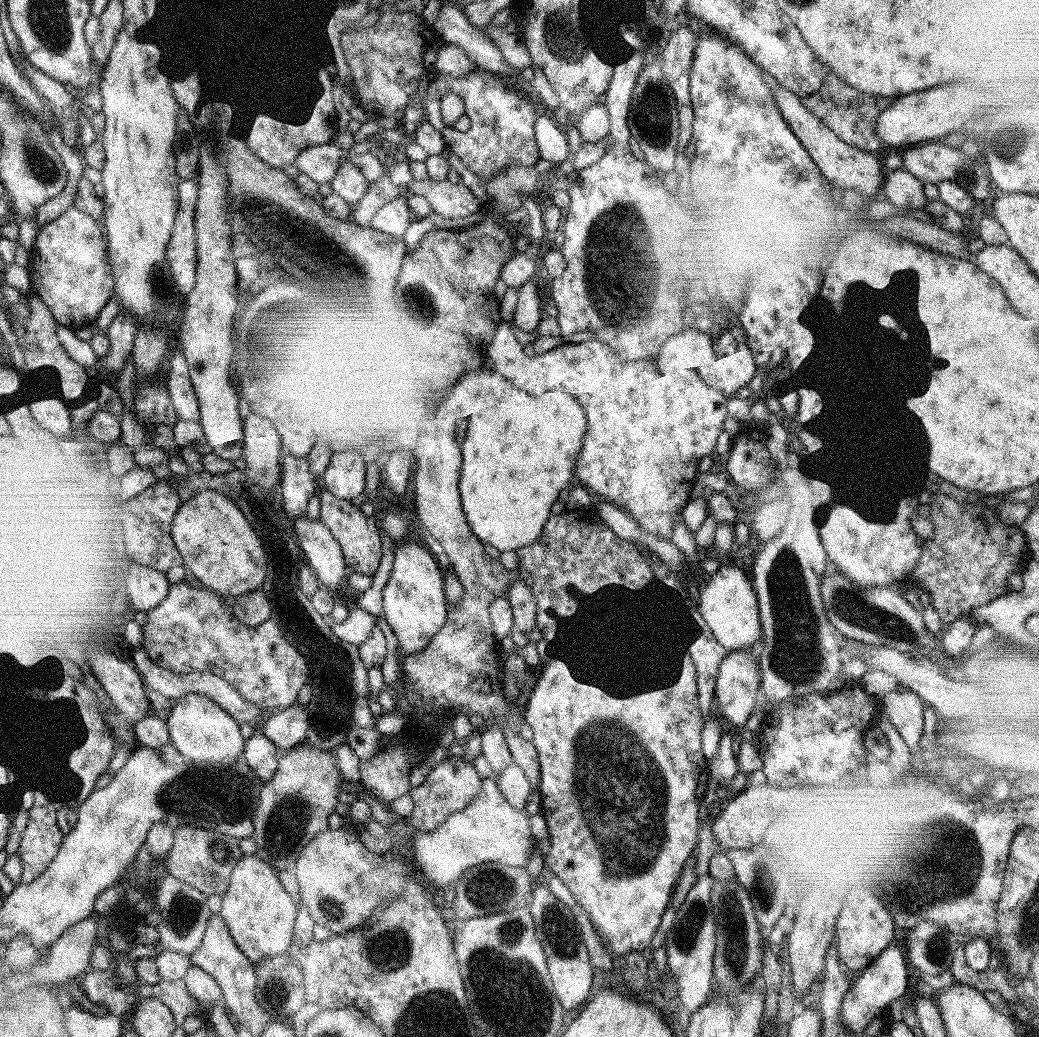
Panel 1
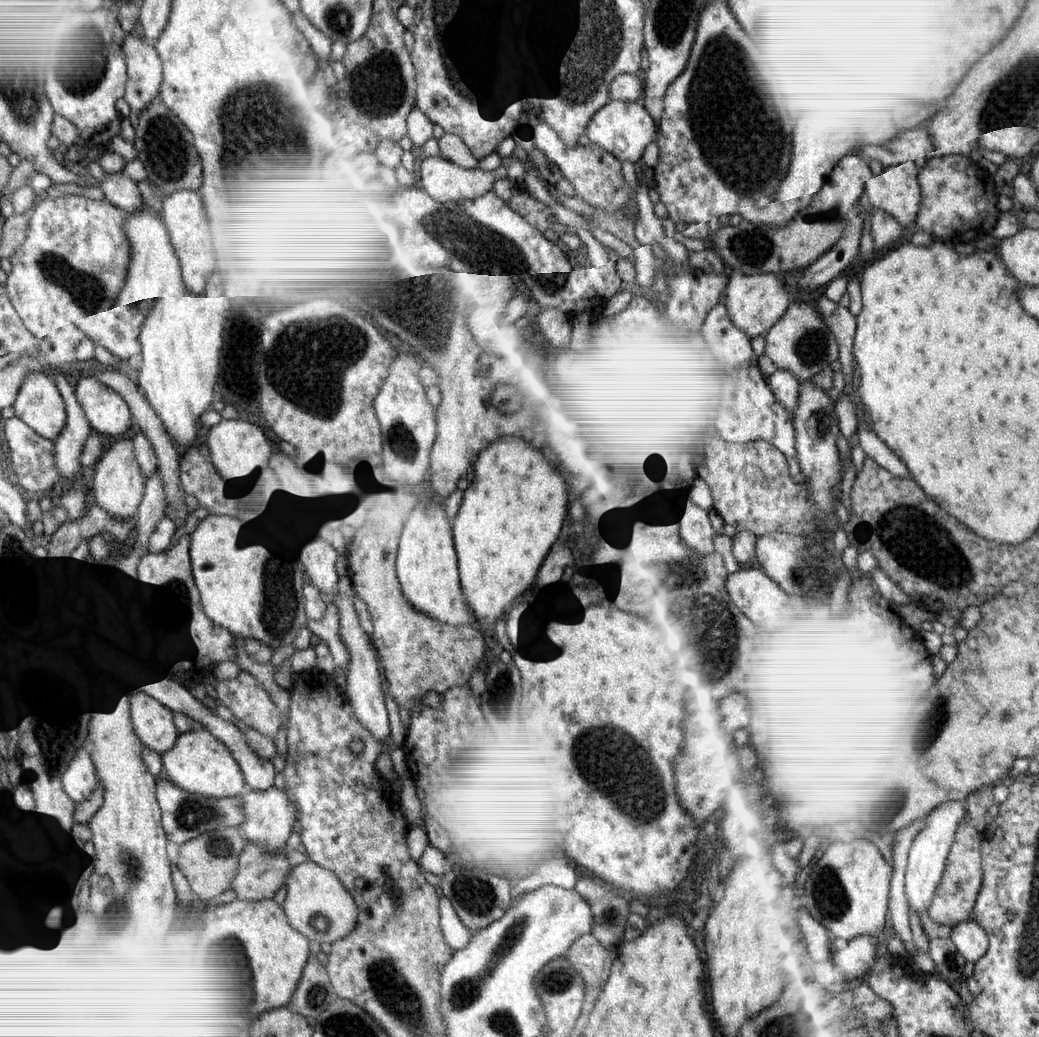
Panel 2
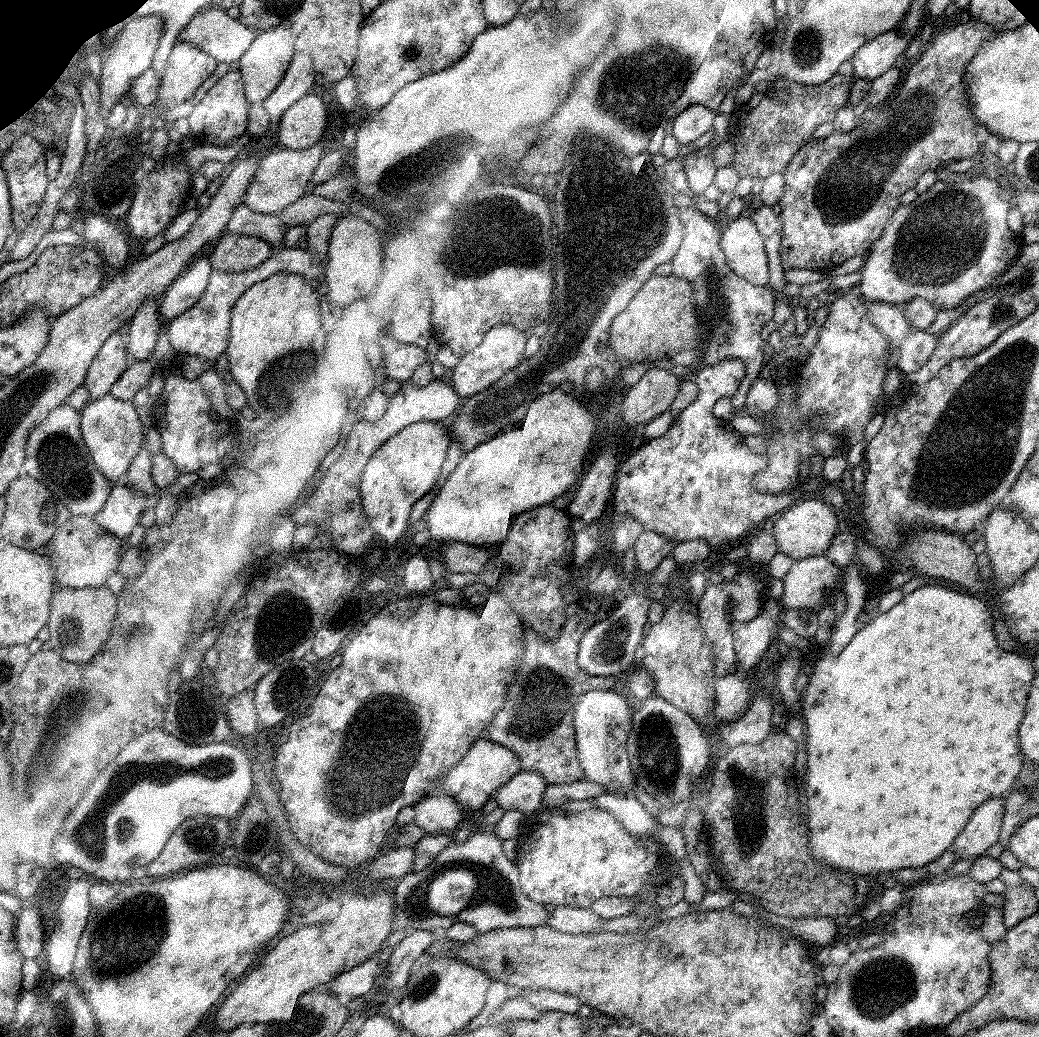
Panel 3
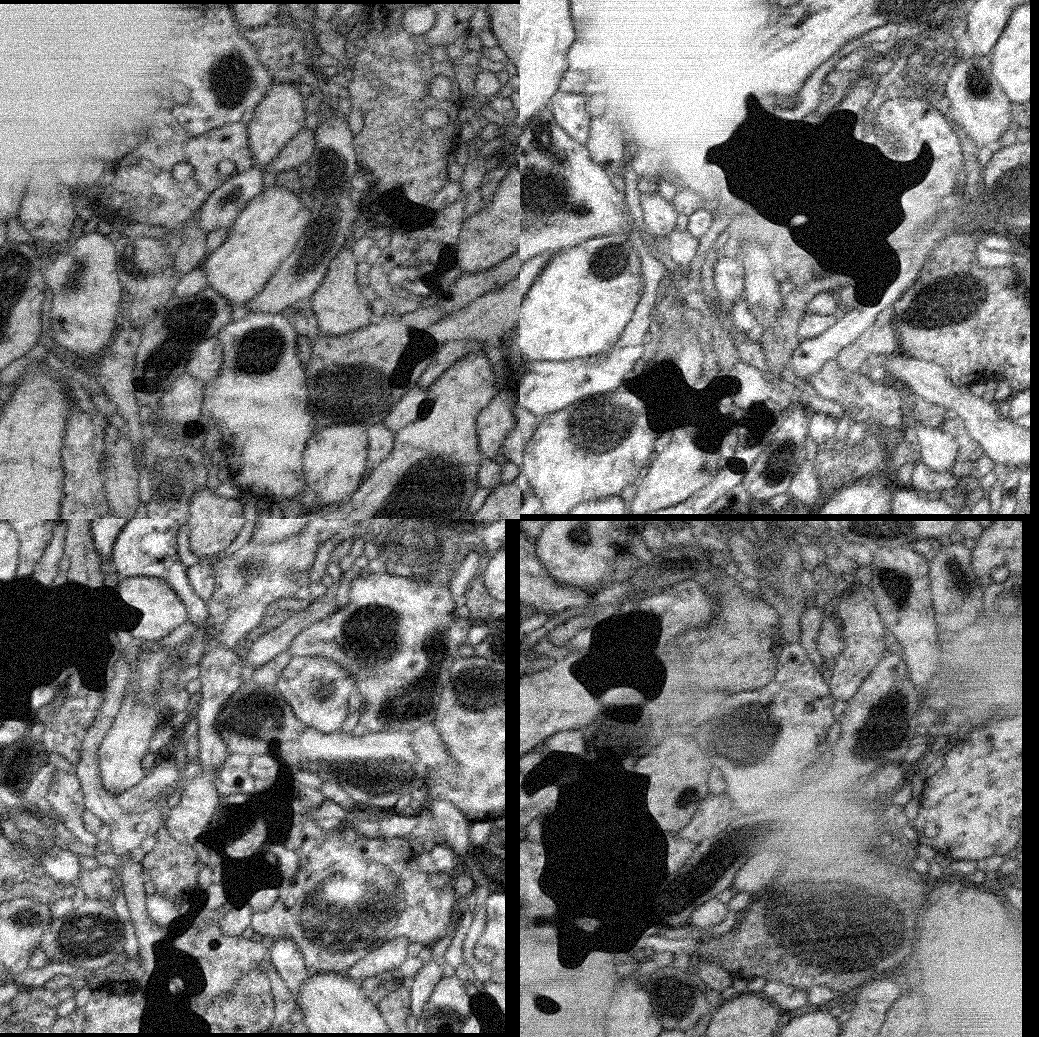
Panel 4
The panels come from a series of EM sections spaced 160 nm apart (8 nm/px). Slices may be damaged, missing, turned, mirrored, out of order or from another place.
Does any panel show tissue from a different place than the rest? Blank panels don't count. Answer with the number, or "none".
4

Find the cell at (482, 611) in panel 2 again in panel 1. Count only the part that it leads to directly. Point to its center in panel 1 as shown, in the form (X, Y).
(523, 438)

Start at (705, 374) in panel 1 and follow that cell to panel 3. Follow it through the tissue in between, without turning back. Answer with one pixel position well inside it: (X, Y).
(805, 529)

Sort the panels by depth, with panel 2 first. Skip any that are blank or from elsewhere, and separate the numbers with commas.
2, 3, 1

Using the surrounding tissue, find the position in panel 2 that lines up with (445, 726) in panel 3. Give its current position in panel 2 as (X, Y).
(663, 739)

